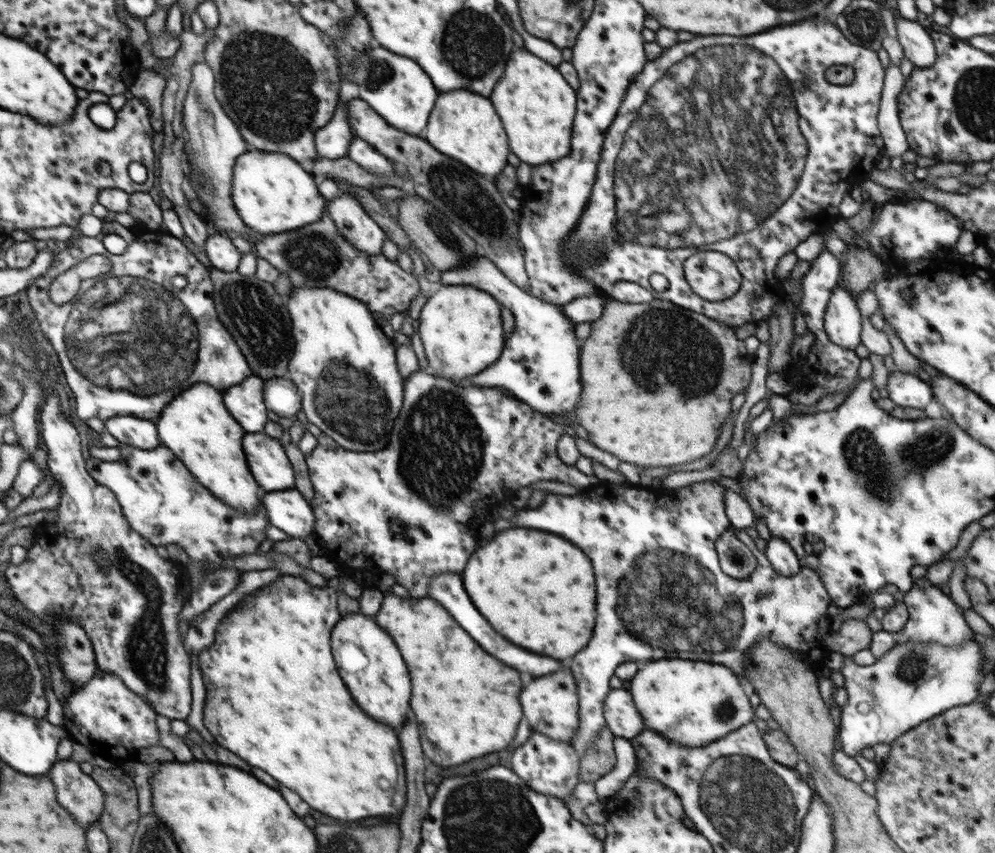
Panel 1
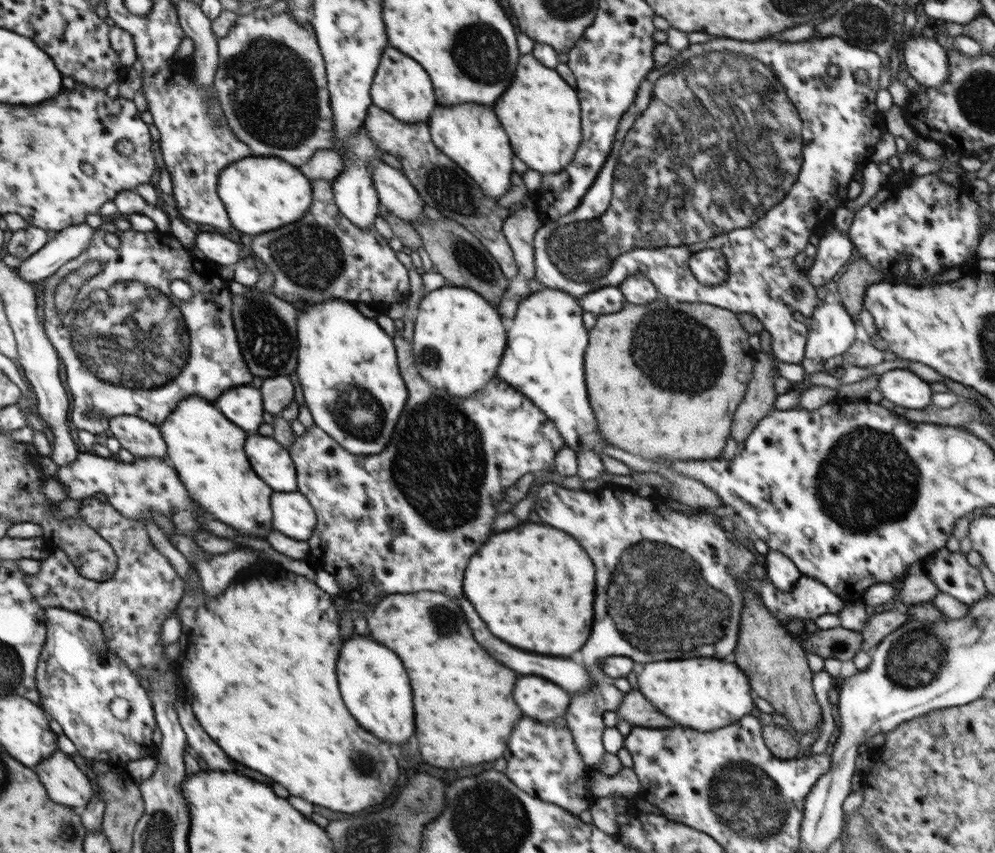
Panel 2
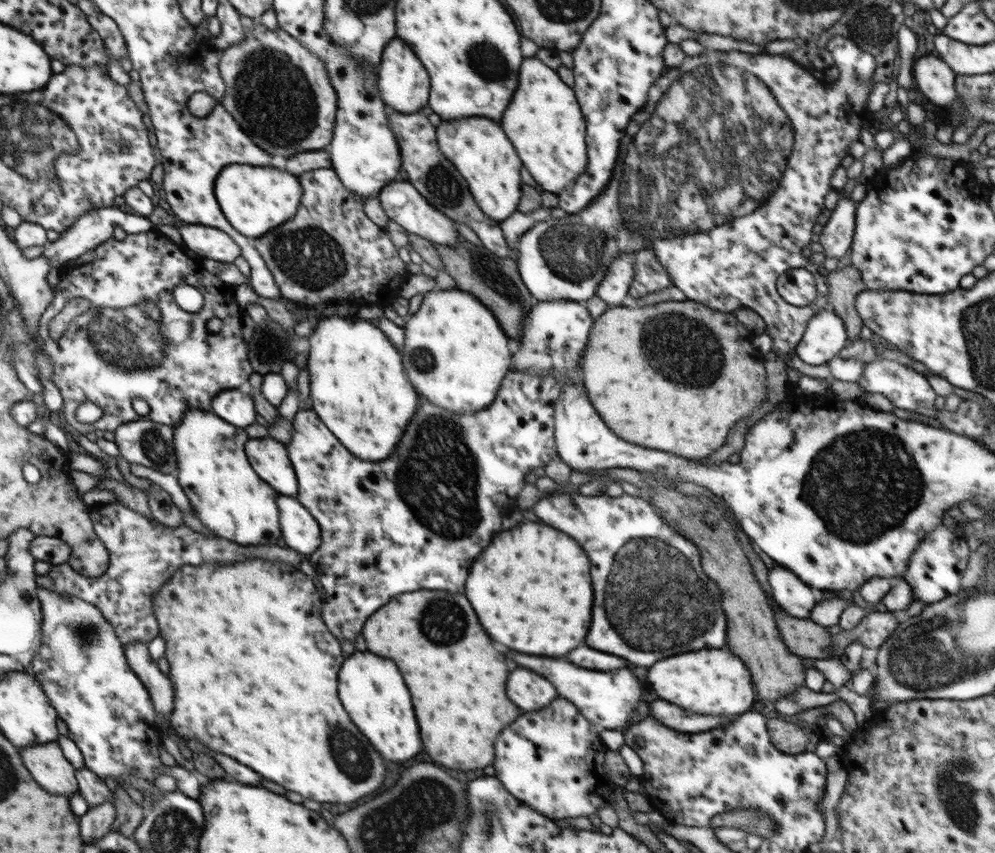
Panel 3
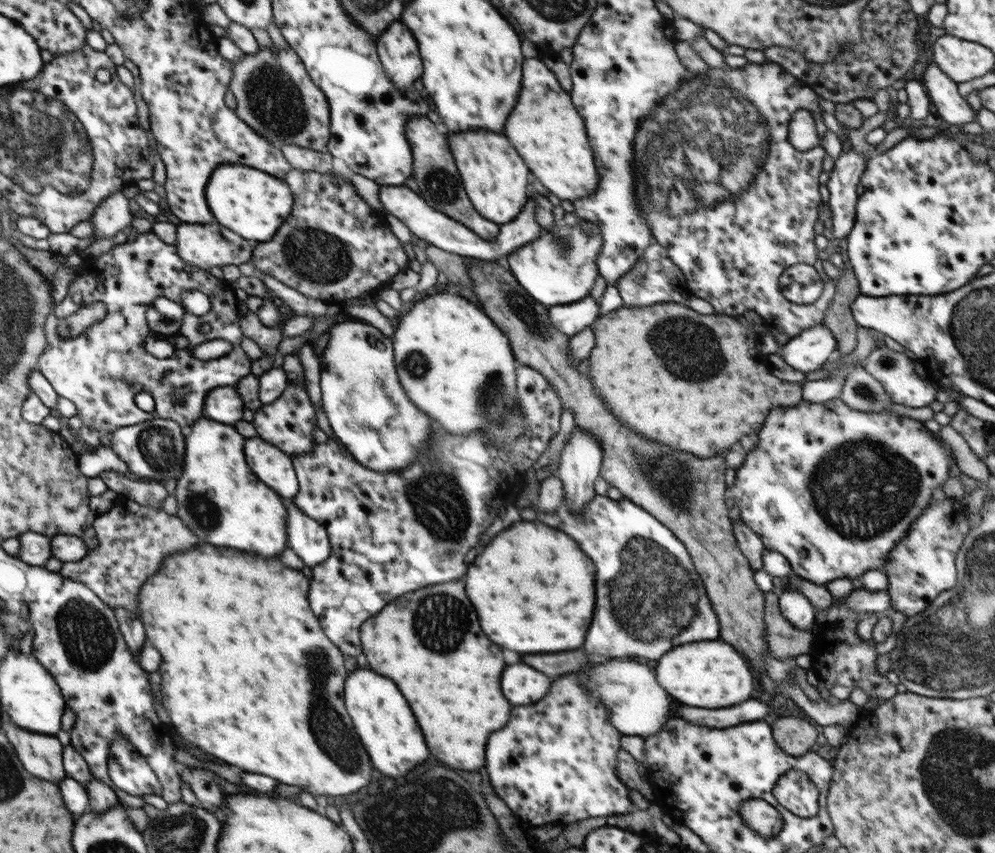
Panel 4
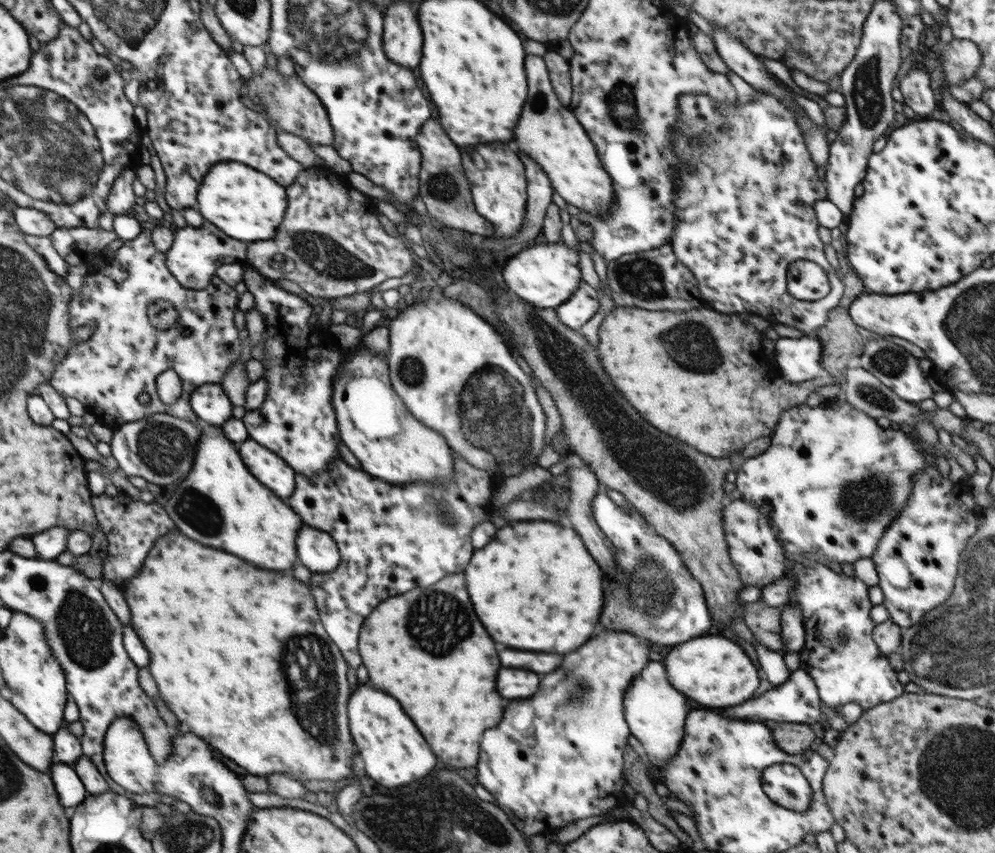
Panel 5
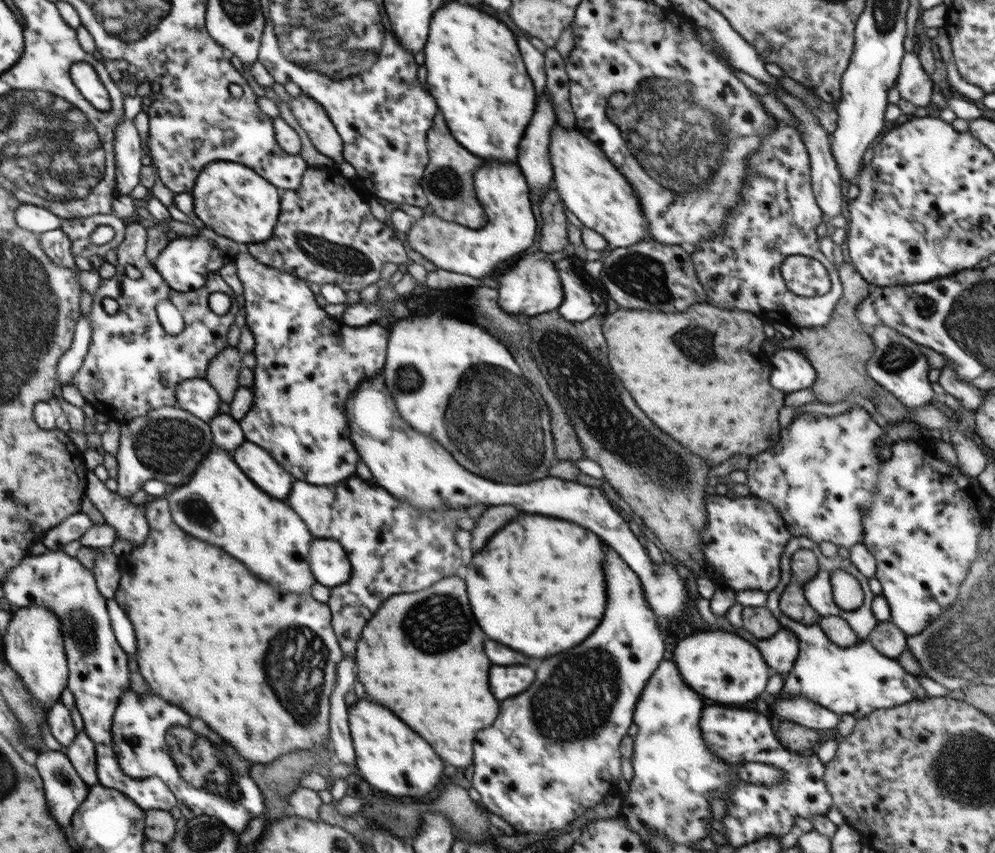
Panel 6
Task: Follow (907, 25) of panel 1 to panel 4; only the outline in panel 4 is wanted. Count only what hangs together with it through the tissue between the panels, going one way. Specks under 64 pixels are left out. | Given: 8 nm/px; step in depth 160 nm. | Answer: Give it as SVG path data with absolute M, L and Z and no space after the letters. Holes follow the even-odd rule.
M935 63L928 66L920 81L937 108L938 115L950 126L976 121L976 113L967 100L958 93L958 83L942 72Z

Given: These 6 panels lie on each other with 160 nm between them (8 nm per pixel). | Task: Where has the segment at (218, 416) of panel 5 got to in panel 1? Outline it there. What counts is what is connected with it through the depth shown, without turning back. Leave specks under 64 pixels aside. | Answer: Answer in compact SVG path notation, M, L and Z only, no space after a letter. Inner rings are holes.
M256 375L226 390L223 402L246 433L263 432L269 422L268 412L262 398L265 381Z

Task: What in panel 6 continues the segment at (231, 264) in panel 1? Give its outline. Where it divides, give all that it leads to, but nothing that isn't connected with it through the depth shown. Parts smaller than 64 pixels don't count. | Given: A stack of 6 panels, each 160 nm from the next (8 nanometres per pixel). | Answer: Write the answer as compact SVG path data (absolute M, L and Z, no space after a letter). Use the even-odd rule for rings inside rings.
M202 228L196 236L179 236L171 240L159 257L153 262L163 276L166 284L180 292L190 292L202 288L208 282L210 274L216 274L228 262L234 262L240 250L246 252L248 246L234 244L228 238L218 236L210 228Z

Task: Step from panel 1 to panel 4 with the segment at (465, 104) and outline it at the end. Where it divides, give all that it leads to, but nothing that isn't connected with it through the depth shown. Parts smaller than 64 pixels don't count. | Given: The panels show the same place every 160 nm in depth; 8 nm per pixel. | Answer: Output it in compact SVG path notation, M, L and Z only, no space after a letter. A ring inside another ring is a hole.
M468 130L468 132L448 134L447 139L467 196L480 216L499 225L512 222L520 214L530 196L527 188L530 170L514 145L503 133L486 132L486 130Z

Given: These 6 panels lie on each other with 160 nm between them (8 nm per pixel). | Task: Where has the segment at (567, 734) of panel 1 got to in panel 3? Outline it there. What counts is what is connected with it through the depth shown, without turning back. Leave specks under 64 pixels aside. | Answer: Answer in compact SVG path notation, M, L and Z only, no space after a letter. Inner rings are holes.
M516 668L508 678L508 696L510 700L526 712L536 712L548 706L558 696L557 690L542 676Z

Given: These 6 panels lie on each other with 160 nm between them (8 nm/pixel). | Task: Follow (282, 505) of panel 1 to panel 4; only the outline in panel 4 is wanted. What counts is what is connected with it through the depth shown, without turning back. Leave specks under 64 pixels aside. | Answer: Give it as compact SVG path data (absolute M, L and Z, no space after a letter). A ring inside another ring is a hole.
M284 501L287 510L287 546L303 560L315 567L330 556L327 530L313 518L306 516L293 502Z

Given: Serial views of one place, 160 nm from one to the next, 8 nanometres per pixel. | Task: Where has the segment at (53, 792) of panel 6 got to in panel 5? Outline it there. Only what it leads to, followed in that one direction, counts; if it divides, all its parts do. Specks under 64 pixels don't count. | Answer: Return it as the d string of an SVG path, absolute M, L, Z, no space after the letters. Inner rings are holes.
M53 761L49 774L54 782L54 789L60 794L60 800L62 804L66 804L66 808L72 806L73 809L85 802L88 790L76 769L66 762Z

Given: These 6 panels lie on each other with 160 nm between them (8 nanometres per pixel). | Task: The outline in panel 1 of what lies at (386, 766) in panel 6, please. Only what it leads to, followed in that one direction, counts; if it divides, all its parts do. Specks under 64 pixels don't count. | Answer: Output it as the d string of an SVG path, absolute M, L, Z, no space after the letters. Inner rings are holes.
M361 612L345 614L332 629L331 644L338 672L356 704L368 716L374 716L374 720L382 720L392 728L402 726L410 708L410 676L390 634L382 630L373 617Z

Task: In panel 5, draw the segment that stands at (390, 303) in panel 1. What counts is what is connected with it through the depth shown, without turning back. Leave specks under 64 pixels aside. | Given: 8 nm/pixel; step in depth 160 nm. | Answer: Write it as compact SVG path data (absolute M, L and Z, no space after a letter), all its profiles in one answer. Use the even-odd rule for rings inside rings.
M323 167L300 171L294 184L286 188L286 194L288 210L276 236L272 240L248 246L248 265L266 278L278 281L292 280L299 284L304 292L331 300L378 287L388 278L400 278L415 263L402 239L388 235L380 224L375 201L350 187L345 179L331 178Z

